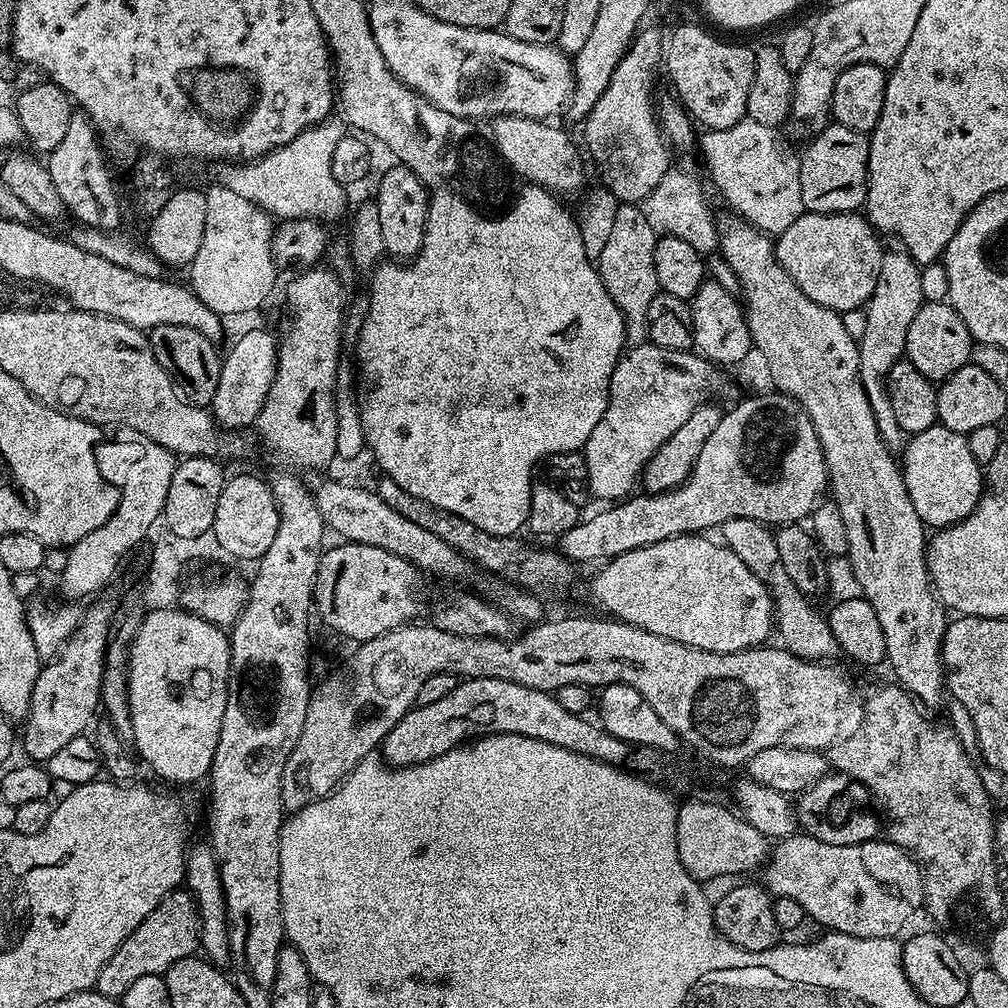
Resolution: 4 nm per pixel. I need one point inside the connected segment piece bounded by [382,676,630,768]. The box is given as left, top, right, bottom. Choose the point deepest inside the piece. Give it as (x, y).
(478, 706)

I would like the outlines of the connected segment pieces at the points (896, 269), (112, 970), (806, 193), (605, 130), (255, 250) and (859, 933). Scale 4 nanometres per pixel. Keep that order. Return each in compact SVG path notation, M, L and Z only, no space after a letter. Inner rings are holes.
M903 250L895 251L885 251L881 255L874 294L862 312L864 329L858 332L858 374L862 390L870 402L870 410L882 442L888 447L889 452L900 454L904 451L906 434L902 426L898 426L894 405L890 403L888 375L893 366L904 356L910 322L914 322L914 314L918 314L920 307L926 303L926 296L924 296L924 276L920 273L923 272L921 265L916 263L910 253Z
M187 890L170 892L162 898L162 902L158 902L158 906L154 906L154 910L150 910L150 914L146 914L142 923L128 935L126 942L114 950L110 962L106 962L98 974L95 991L111 1000L120 1000L126 990L138 982L138 978L146 978L146 974L161 975L174 966L174 962L197 955L199 948L200 915L196 901Z
M835 122L817 132L820 133L799 157L805 209L809 212L856 212L863 209L868 198L868 136Z
M647 26L641 27L639 29L639 31L637 31L635 38L632 39L632 44L626 50L626 54L618 62L618 66L616 67L616 69L614 70L614 74L610 78L610 86L606 86L606 90L602 90L602 98L598 98L598 102L594 102L594 110L590 110L590 114L586 117L583 117L583 120L582 120L582 124L584 124L584 144L585 144L585 145L583 144L583 147L586 149L586 152L587 152L586 147L588 147L588 152L590 155L592 155L592 160L594 163L596 163L596 168L598 171L600 171L601 178L604 179L604 180L601 180L603 187L608 188L610 194L614 194L614 198L616 198L619 201L619 203L621 203L621 204L637 204L637 205L639 205L640 202L642 200L644 200L645 198L647 198L647 195L650 194L650 192L652 190L654 190L655 186L658 185L658 182L660 182L662 180L662 176L664 174L666 174L668 172L668 170L670 169L670 163L668 163L668 151L670 151L670 145L669 145L669 143L668 143L668 141L667 141L667 139L660 127L660 122L658 119L657 105L655 103L652 105L652 83L654 83L656 80L656 67L658 67L658 66L661 67L661 64L662 64L662 36L661 36L661 40L660 40L659 30L656 28L647 28Z
M217 184L205 191L206 228L202 245L188 265L189 287L221 317L248 314L258 309L271 294L278 266L272 254L273 219L257 204L239 197L234 190Z
M793 834L775 845L774 855L763 872L763 887L773 897L794 898L794 902L802 906L805 917L812 919L813 916L821 924L821 929L854 938L899 937L908 919L919 908L921 911L924 904L924 873L919 863L903 848L884 838L854 846L830 846L830 842L822 842L807 834Z

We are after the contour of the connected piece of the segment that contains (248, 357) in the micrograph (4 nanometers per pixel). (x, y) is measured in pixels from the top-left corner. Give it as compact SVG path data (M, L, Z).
M252 328L242 333L228 354L225 353L220 365L218 390L210 405L212 415L223 429L238 432L238 429L248 425L251 427L255 423L273 384L278 352L275 335L260 328Z

